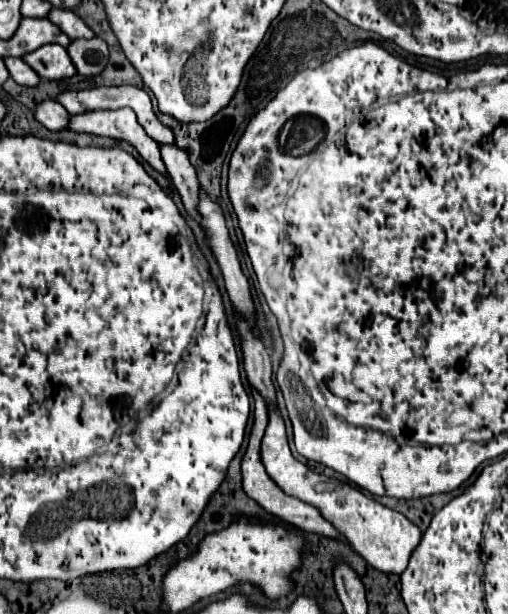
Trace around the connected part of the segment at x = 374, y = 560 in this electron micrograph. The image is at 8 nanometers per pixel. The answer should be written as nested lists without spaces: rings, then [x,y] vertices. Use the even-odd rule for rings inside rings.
[[[270,407],[268,413],[270,413],[270,423],[268,423],[266,435],[262,439],[262,461],[264,461],[268,475],[276,481],[276,485],[286,495],[298,497],[304,503],[314,505],[322,513],[322,517],[326,521],[330,521],[338,529],[338,533],[344,535],[348,539],[348,543],[372,567],[376,567],[378,571],[384,571],[384,573],[400,575],[406,569],[414,547],[420,543],[422,531],[414,523],[410,523],[402,513],[380,505],[378,501],[360,493],[356,487],[310,471],[304,463],[300,463],[290,453],[290,447],[286,441],[286,431],[284,431],[284,421],[282,421],[278,409]],[[338,499],[342,499],[342,501],[338,503]]]

